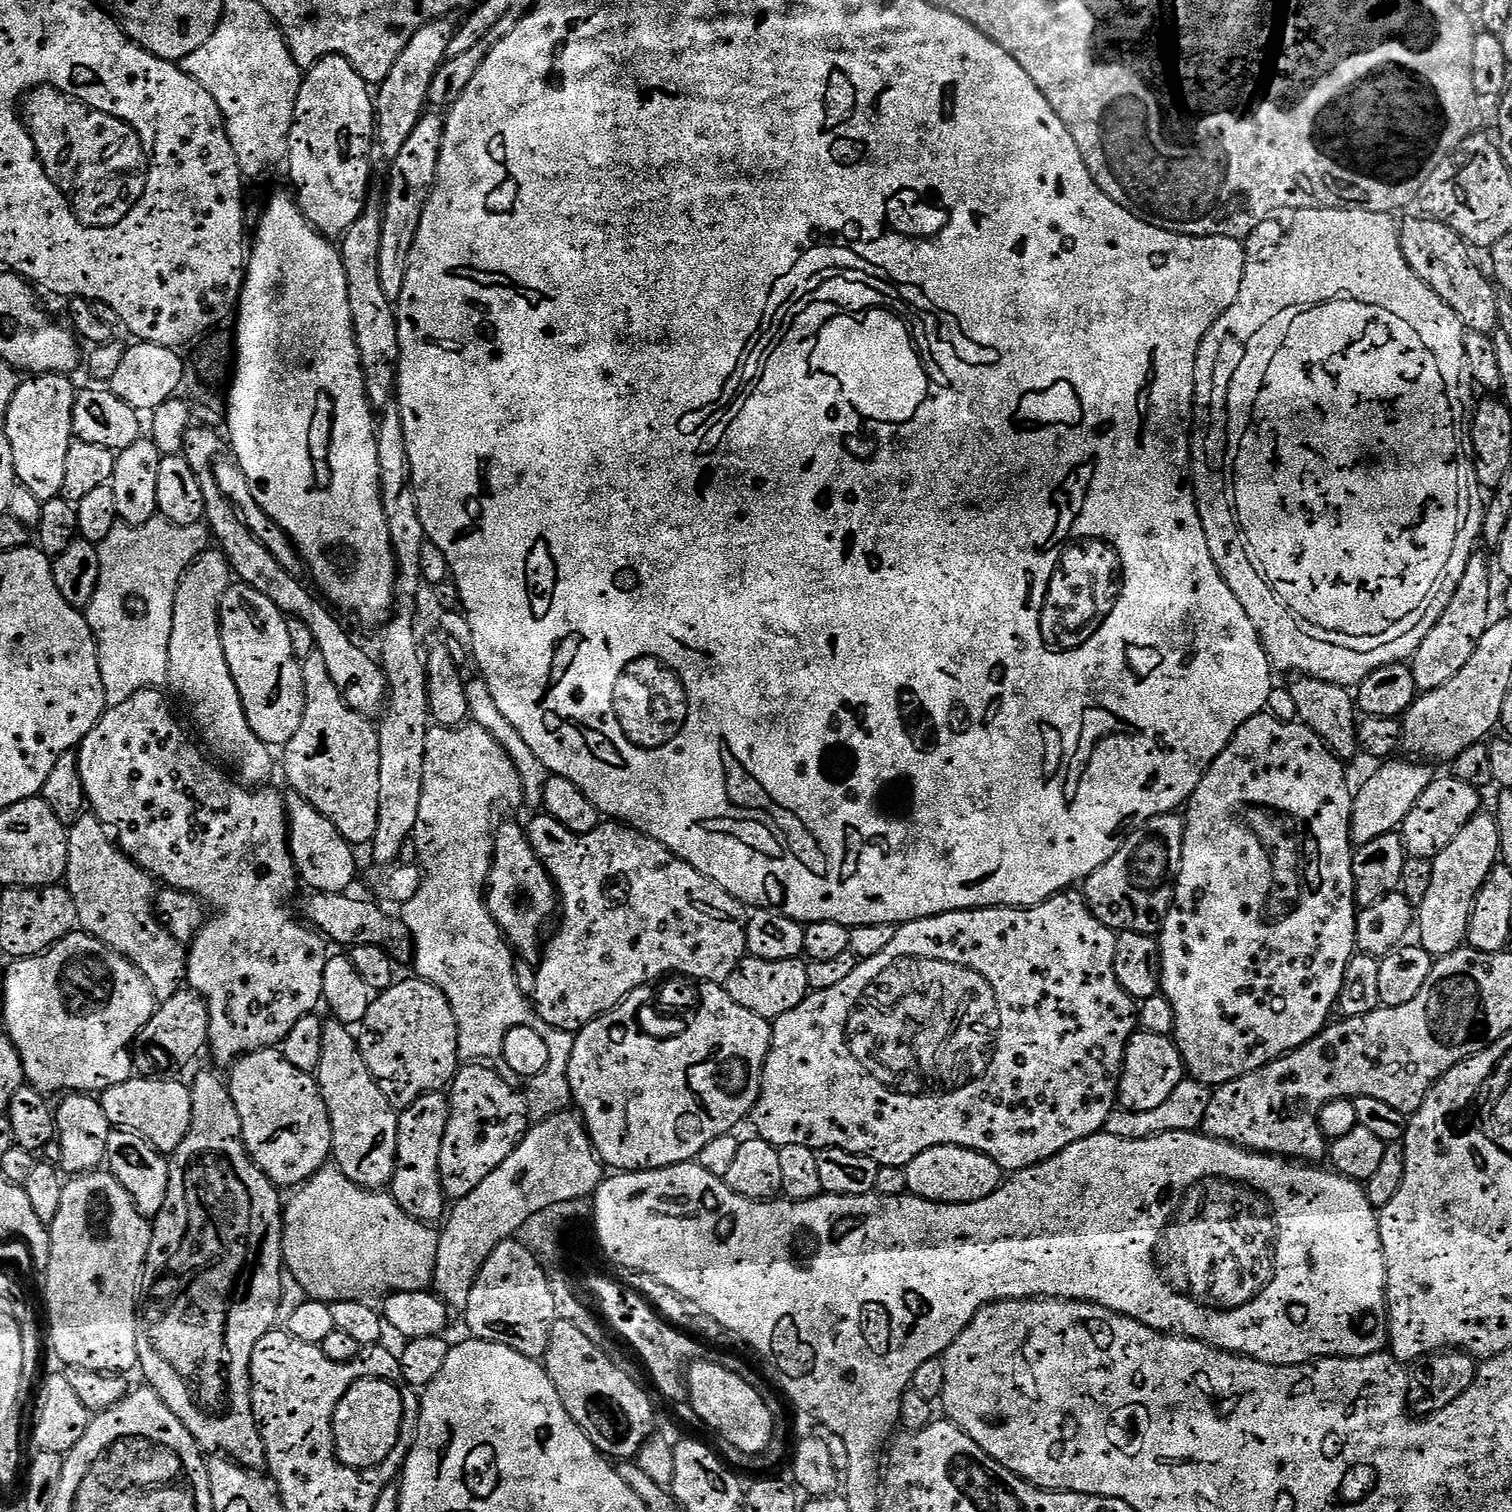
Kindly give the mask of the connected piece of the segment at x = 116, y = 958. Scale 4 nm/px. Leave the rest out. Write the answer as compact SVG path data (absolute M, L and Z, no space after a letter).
M77 930L59 940L53 948L48 949L40 956L21 956L13 959L9 964L12 965L9 966L8 973L4 976L4 1020L2 1020L2 1027L8 1032L9 1038L14 1042L14 1046L22 1058L24 1079L27 1083L45 1094L53 1094L52 1092L99 1094L105 1092L110 1086L118 1086L122 1082L133 1079L132 1056L128 1053L128 1047L134 1042L137 1043L140 1032L146 1026L146 1022L150 1022L152 1013L157 1009L158 1001L146 982L146 978L125 956L118 954L113 948L106 946L98 938L88 935L87 932Z

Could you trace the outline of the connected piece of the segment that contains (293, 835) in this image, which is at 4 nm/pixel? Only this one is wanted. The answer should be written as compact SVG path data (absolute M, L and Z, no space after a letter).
M292 794L287 797L288 809L288 845L292 851L292 860L296 864L299 879L304 880L312 887L313 893L325 892L326 894L347 893L348 888L358 877L358 871L352 853L353 845L310 802L306 802L301 796Z

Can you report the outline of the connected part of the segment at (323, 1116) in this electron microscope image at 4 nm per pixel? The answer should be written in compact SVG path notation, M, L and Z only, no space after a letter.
M279 1047L247 1052L231 1065L226 1083L238 1106L242 1139L262 1171L277 1189L303 1186L329 1163L332 1154L332 1123L317 1077L286 1062Z

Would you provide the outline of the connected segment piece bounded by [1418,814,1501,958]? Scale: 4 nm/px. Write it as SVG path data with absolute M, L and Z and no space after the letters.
M1477 814L1474 818L1470 818L1470 822L1466 822L1466 826L1462 826L1462 830L1458 830L1458 838L1454 838L1454 842L1450 842L1450 846L1446 846L1446 850L1442 850L1432 860L1434 874L1430 877L1430 890L1426 893L1424 901L1418 905L1418 932L1420 928L1418 944L1419 947L1426 949L1433 958L1449 956L1450 953L1465 947L1474 902L1478 898L1486 878L1501 859L1496 817L1492 814L1484 815Z

